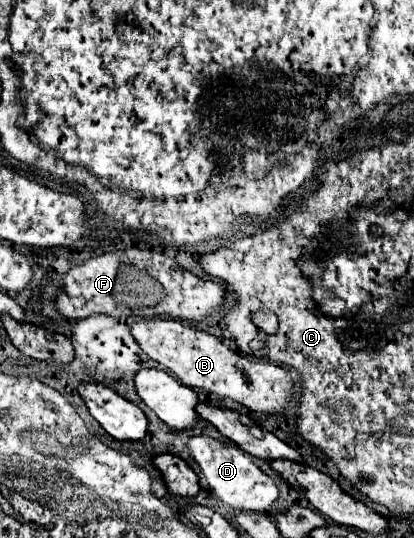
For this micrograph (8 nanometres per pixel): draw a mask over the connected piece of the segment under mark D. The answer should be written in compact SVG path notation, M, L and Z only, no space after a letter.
M201 434L187 442L187 448L193 460L199 464L201 472L207 478L209 488L231 508L247 512L269 512L279 498L279 488L275 482L261 472L237 446L227 446L221 440Z

